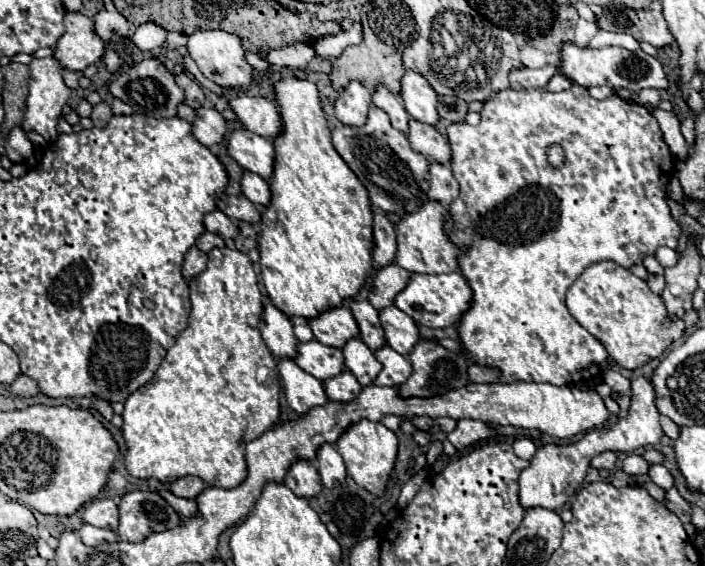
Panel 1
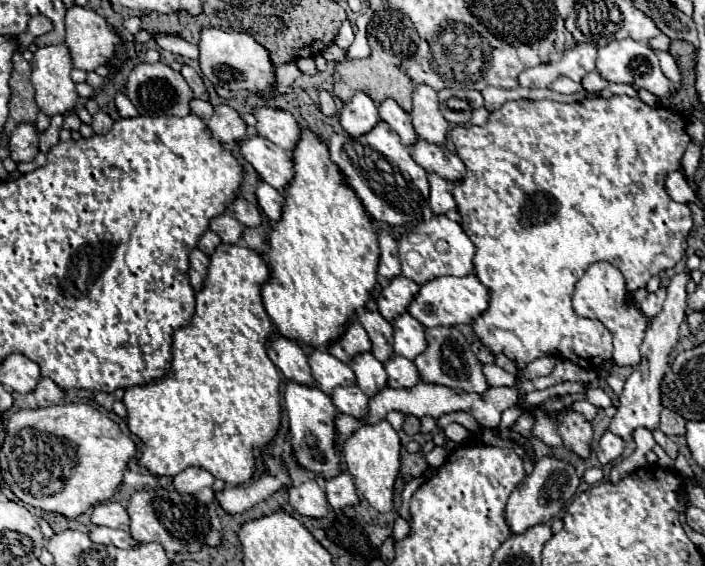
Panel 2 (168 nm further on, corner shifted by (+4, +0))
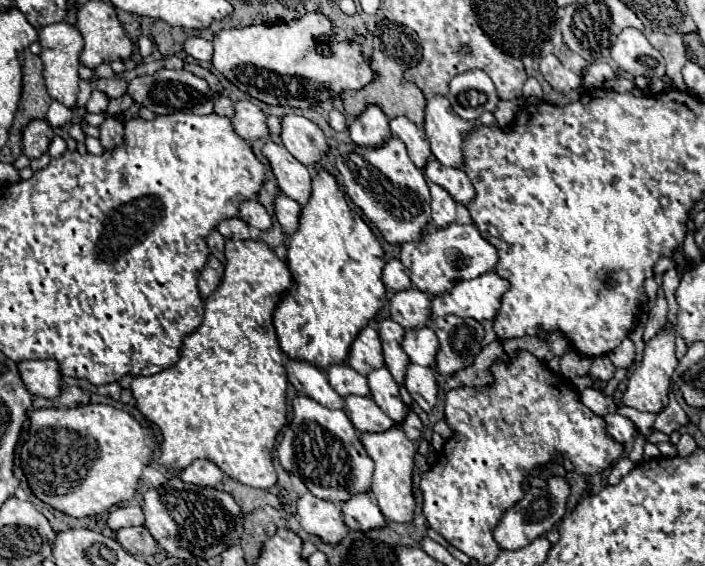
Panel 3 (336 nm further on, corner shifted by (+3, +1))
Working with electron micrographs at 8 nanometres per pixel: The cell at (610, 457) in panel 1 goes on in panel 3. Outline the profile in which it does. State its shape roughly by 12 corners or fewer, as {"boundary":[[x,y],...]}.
{"boundary":[[607,413],[609,435],[619,443],[633,441],[637,427],[619,413]]}

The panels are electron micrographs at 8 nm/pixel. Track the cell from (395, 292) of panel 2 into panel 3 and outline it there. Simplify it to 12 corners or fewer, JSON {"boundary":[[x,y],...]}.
{"boundary":[[399,291],[391,319],[405,329],[429,325],[427,293]]}

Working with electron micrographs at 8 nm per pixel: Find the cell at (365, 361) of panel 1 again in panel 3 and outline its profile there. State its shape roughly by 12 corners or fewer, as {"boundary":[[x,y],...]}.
{"boundary":[[385,367],[367,375],[373,401],[401,423],[411,409]]}

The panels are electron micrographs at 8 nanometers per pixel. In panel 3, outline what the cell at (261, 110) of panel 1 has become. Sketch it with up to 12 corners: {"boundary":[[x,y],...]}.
{"boundary":[[283,117],[285,149],[307,167],[329,153],[327,137],[313,121]]}

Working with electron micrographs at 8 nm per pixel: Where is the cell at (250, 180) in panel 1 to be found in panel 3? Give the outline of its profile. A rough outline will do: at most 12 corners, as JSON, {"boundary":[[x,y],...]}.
{"boundary":[[287,195],[275,199],[275,215],[287,235],[299,225],[301,205]]}

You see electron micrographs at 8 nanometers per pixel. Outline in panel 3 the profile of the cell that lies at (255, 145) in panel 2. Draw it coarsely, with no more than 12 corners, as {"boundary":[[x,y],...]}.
{"boundary":[[283,145],[263,147],[281,191],[299,205],[311,197],[309,169]]}

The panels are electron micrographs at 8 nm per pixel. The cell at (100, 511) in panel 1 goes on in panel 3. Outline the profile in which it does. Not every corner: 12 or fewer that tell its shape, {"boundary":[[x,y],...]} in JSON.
{"boundary":[[139,505],[117,507],[109,513],[107,525],[113,531],[143,525]]}

